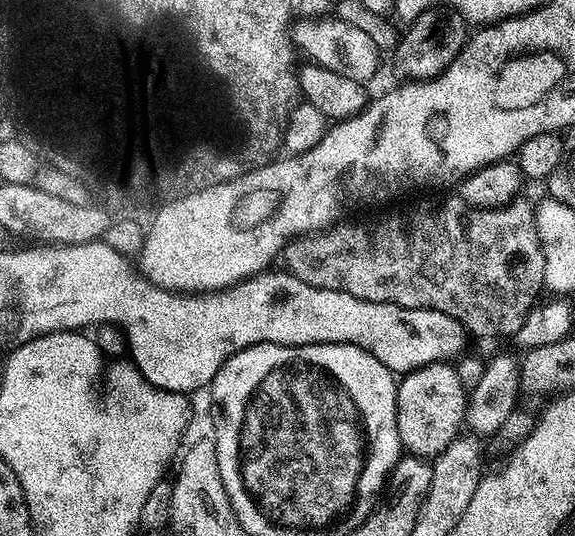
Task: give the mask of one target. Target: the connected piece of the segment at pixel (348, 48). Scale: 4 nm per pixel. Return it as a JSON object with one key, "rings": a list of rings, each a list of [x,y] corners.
{"rings":[[[313,16],[299,20],[291,30],[290,39],[294,47],[308,57],[308,61],[362,84],[374,78],[379,68],[381,51],[366,32],[336,16]]]}

